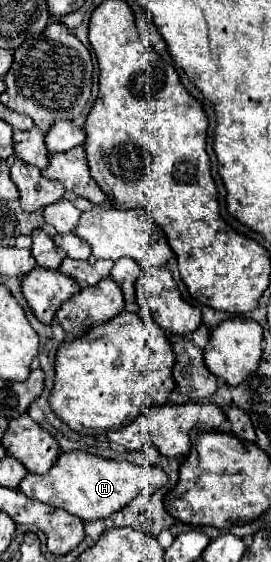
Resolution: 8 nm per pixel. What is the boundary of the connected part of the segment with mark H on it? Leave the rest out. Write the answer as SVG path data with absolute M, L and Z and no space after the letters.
M69 451L69 453L61 453L61 457L57 459L57 463L43 475L27 475L19 489L31 497L37 499L41 503L47 503L51 507L57 509L65 509L71 515L77 515L81 521L99 521L99 519L107 519L109 515L117 513L119 509L123 509L125 505L131 503L133 497L137 497L139 493L153 493L157 491L157 487L163 487L169 477L165 471L161 471L161 483L153 483L151 481L153 471L127 463L127 461L113 461L113 459L103 459L85 451Z

